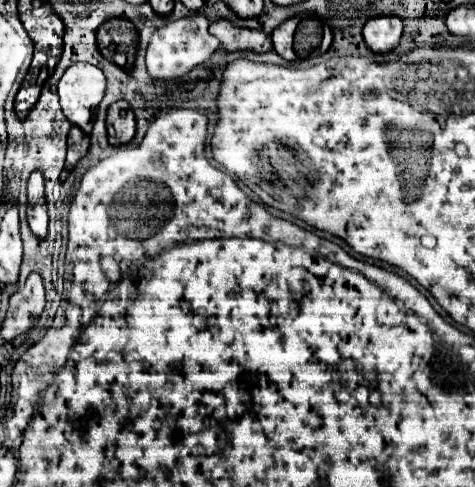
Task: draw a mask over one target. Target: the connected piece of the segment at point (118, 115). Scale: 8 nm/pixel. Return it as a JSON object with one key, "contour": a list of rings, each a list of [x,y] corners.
{"contour":[[[119,100],[107,110],[107,134],[111,146],[129,144],[135,136],[135,116],[125,100]]]}

